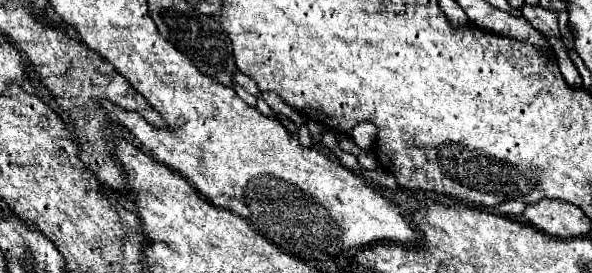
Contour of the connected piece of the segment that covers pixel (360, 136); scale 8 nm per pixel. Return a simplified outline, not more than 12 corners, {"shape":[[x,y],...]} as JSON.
{"shape":[[360,122],[352,130],[352,140],[360,148],[370,148],[376,128],[370,122]]}

